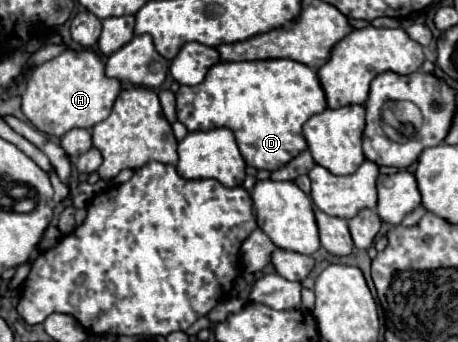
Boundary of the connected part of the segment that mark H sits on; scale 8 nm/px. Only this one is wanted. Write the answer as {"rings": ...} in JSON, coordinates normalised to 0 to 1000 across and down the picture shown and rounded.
{"rings":[[[142,146],[124,170],[85,187],[50,263],[50,327],[63,357],[107,398],[133,404],[155,374],[199,374],[229,351],[264,269],[255,228],[234,228],[225,170],[203,146]]]}

